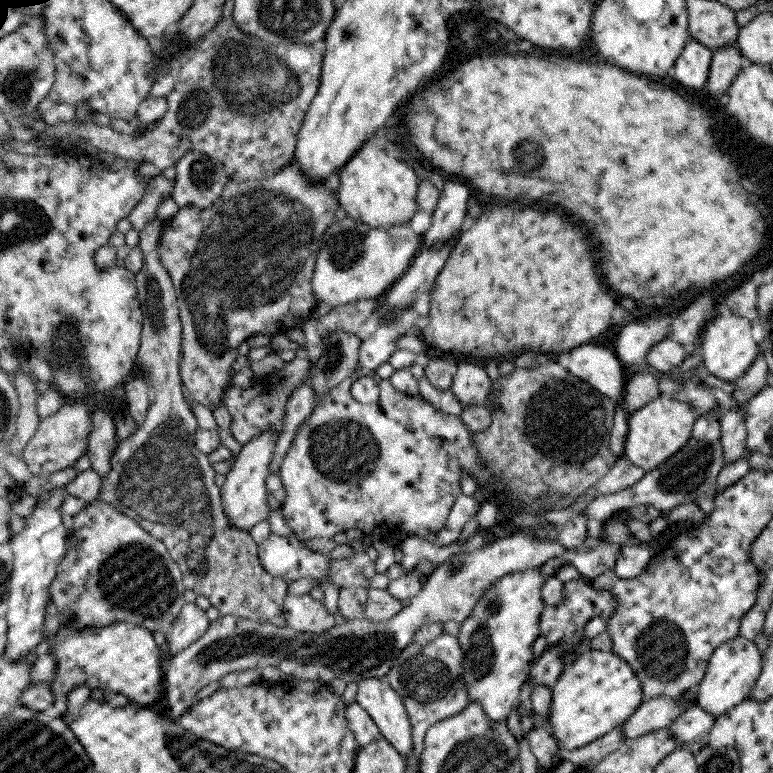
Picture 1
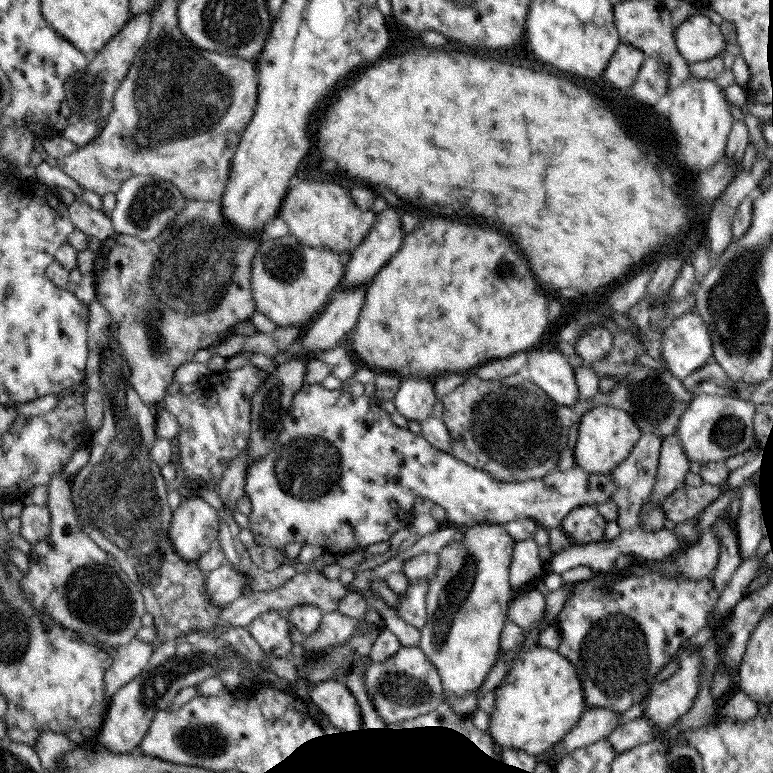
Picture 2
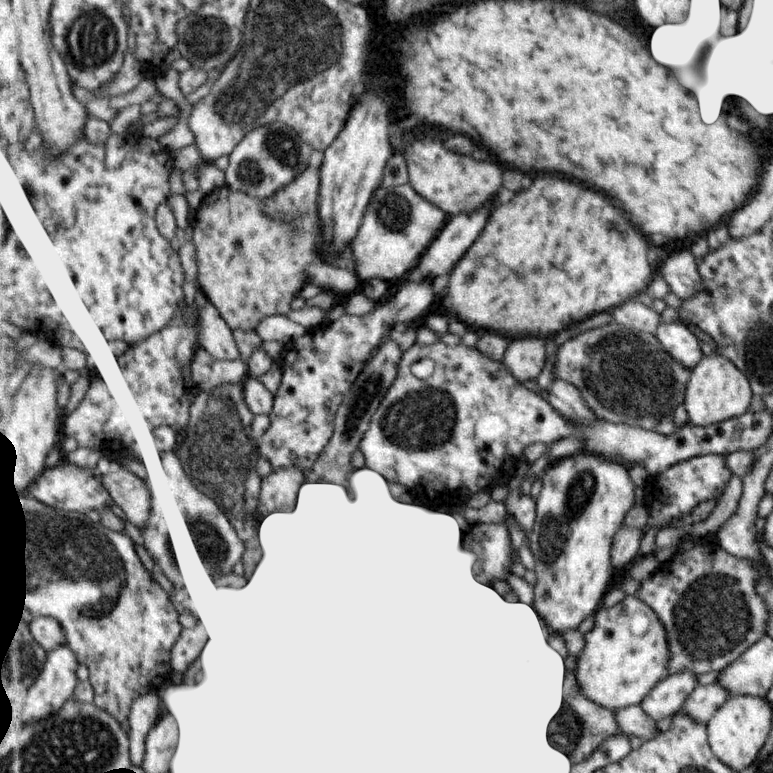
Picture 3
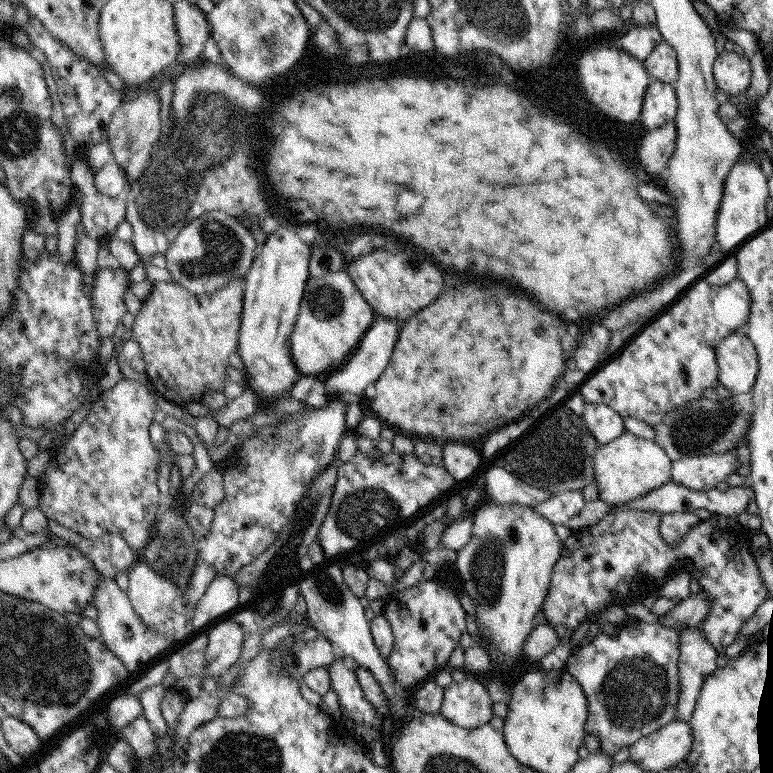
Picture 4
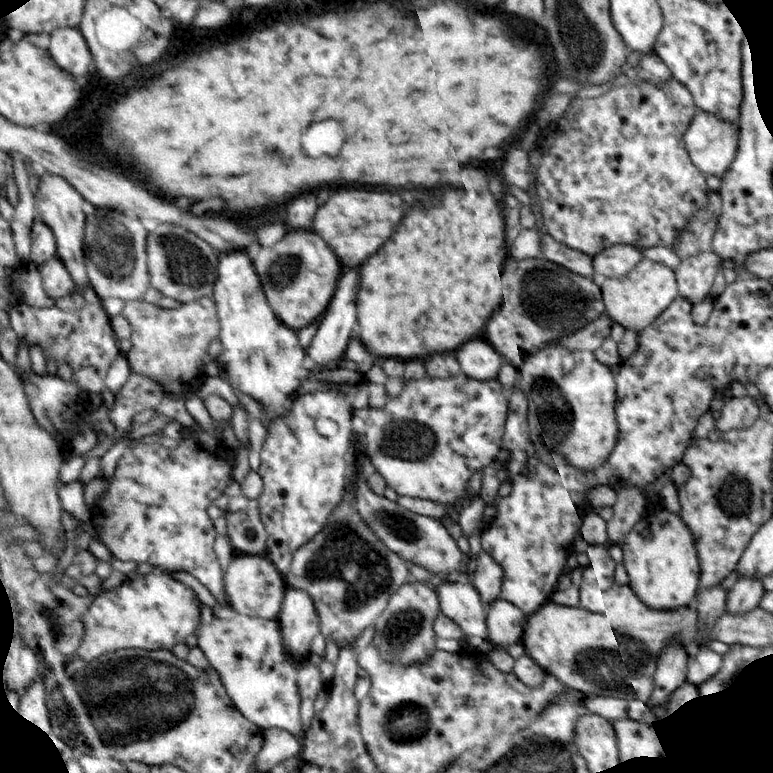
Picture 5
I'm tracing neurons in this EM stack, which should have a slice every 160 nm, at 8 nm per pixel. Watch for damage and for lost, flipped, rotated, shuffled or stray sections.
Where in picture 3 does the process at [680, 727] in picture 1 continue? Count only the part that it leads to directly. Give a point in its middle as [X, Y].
[703, 702]

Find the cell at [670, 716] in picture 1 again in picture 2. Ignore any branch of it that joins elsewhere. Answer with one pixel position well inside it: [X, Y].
[597, 724]

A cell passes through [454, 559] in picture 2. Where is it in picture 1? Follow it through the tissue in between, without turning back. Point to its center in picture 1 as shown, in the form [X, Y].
[498, 639]

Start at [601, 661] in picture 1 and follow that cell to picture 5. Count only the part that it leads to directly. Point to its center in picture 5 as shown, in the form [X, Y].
[662, 559]

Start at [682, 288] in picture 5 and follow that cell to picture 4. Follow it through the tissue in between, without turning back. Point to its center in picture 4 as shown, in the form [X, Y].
[699, 474]

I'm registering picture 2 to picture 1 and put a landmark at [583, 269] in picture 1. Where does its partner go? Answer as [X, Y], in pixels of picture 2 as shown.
[522, 270]

